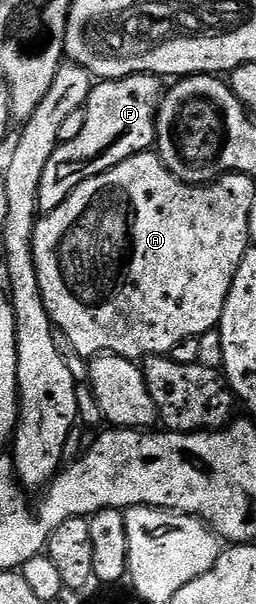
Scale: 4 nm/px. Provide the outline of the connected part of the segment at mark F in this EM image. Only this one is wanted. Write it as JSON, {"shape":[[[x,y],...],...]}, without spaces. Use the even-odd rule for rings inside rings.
{"shape":[[[136,73],[114,81],[98,80],[90,91],[89,97],[85,100],[83,106],[85,122],[79,135],[75,135],[75,139],[70,141],[60,142],[57,149],[47,159],[47,165],[43,167],[41,186],[37,189],[40,208],[45,211],[53,209],[69,196],[69,192],[79,182],[107,172],[111,167],[127,160],[128,157],[133,157],[136,153],[152,150],[157,140],[157,107],[161,104],[162,96],[162,82],[151,73]]]}

